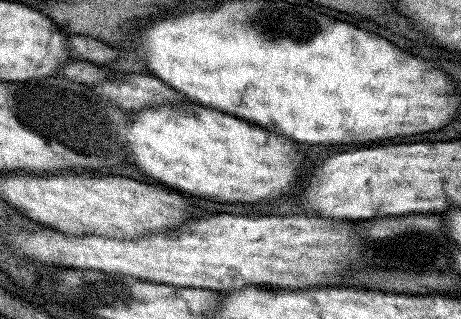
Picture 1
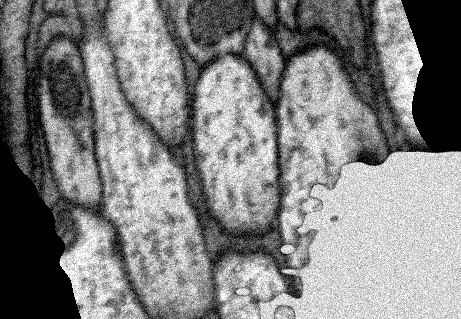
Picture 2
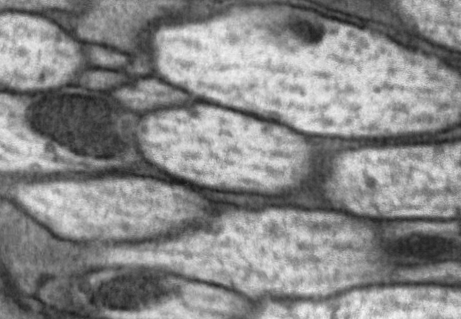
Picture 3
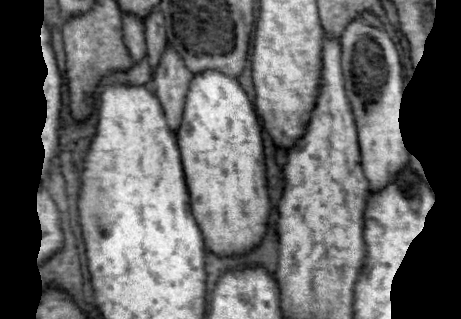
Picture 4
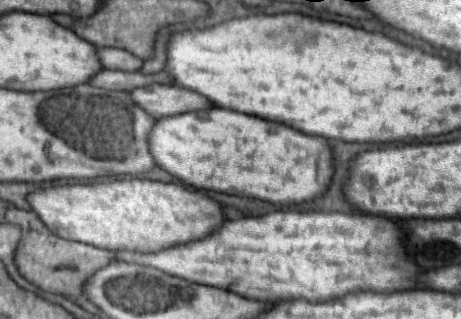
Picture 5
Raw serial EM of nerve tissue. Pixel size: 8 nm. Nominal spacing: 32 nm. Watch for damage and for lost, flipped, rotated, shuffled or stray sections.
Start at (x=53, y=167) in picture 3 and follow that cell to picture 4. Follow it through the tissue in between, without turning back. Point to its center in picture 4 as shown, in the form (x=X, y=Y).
(x=209, y=2)

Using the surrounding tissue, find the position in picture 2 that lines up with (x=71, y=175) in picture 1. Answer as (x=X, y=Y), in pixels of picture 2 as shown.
(x=165, y=12)

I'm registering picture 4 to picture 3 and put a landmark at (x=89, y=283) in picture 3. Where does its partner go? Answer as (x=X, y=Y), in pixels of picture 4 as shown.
(x=356, y=22)

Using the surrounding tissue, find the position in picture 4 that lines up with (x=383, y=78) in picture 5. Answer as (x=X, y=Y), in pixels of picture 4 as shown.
(x=141, y=308)

